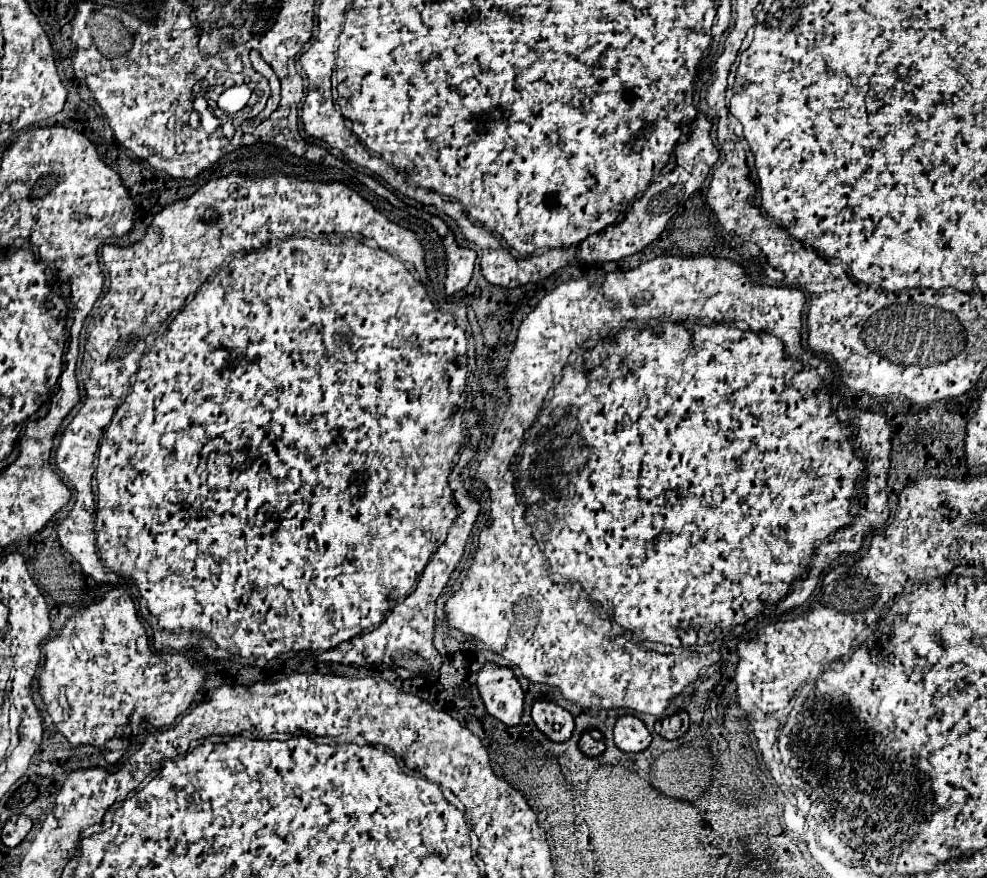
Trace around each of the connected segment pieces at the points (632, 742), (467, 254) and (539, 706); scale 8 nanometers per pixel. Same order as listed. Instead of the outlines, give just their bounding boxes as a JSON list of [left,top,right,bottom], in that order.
[[613,715,651,753],[443,231,477,295],[531,695,573,741]]

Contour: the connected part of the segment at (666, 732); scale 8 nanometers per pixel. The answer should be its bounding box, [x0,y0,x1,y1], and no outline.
[655,709,689,739]

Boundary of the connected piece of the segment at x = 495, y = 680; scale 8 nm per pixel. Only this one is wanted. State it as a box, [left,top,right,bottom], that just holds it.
[477,663,523,725]

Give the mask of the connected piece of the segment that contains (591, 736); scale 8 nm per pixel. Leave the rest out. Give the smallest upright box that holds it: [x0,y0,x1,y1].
[579,729,605,757]

